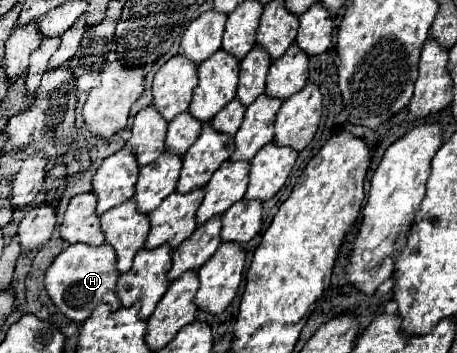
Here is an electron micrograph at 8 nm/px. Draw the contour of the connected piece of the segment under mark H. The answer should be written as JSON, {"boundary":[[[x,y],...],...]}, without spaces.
{"boundary":[[[70,244],[62,250],[52,266],[46,270],[44,286],[54,306],[72,322],[84,322],[96,304],[108,304],[112,310],[120,308],[120,300],[114,292],[116,280],[120,272],[116,272],[116,254],[108,244],[102,246],[86,246],[86,244]]]}

